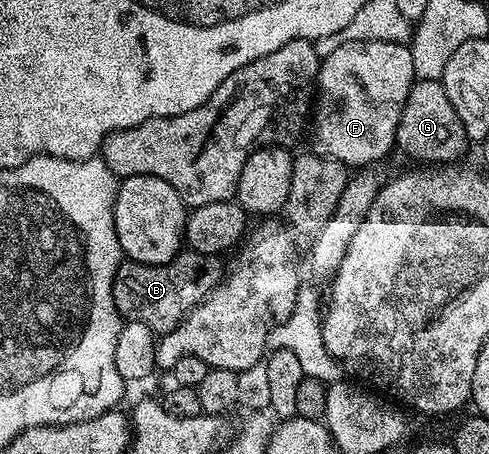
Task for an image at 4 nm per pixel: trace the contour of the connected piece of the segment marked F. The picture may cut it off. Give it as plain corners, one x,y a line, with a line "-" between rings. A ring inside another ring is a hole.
344,40
341,48
333,48
329,56
325,56
319,63
319,76
317,79
317,101
313,106
313,130
315,126
315,142
318,153
329,157
336,158
348,168
367,168
372,164
379,164
383,157
390,150
396,149
395,137
397,136
397,124
401,120
401,108
405,108
405,100
411,91
411,85
417,81
413,70
413,56
411,55
410,45
401,42
382,42
381,40

